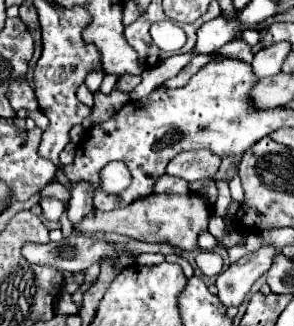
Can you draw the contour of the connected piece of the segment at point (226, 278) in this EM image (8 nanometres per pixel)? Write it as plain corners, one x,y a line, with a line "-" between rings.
260,247
254,253
244,255
238,263
232,263
224,273
218,275
218,299
224,307
238,307
254,281
266,273
272,265
272,255
276,249

